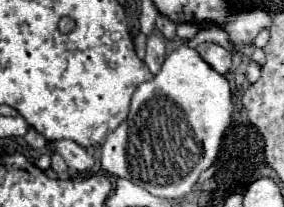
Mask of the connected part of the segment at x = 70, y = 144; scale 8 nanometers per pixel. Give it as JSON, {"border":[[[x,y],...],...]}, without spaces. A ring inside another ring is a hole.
{"border":[[[53,140],[49,144],[53,144],[53,150],[57,154],[61,154],[63,160],[67,162],[67,166],[77,172],[87,172],[95,164],[93,156],[73,140]]]}

